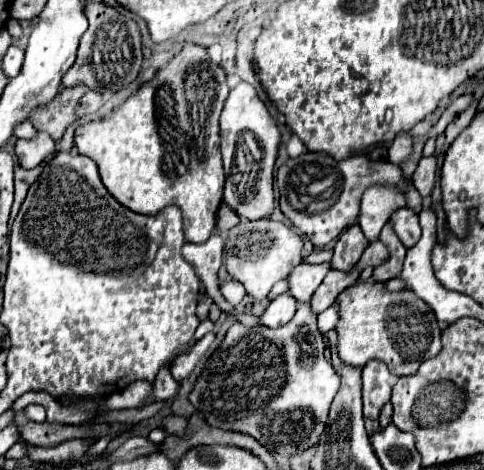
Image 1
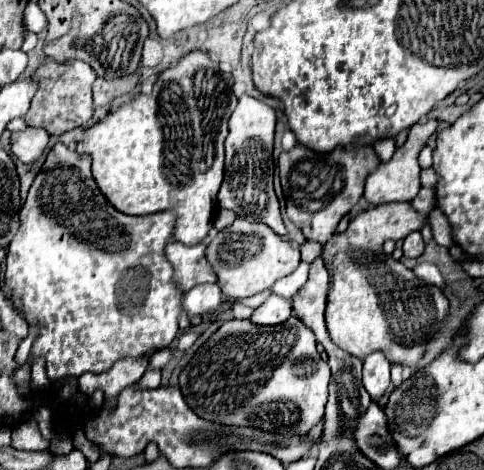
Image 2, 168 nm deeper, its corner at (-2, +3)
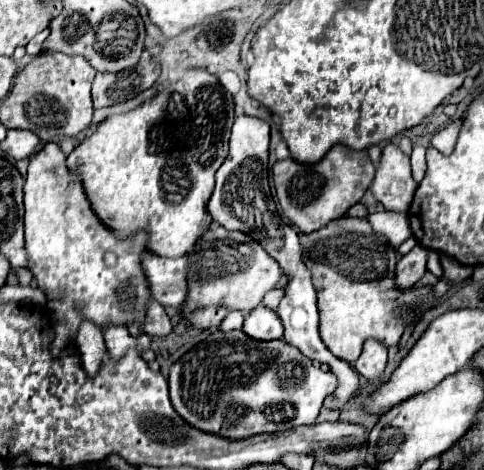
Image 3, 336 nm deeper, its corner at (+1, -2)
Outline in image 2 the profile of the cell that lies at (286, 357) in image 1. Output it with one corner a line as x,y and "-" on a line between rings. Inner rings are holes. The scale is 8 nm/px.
297,318
277,326
227,320
191,358
179,376
189,408
211,422
253,426
269,434
305,436
323,420
331,370
317,352
315,334

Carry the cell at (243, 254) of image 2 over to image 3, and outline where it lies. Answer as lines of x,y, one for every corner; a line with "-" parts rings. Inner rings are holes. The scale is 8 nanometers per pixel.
216,225
208,229
188,253
186,281
190,283
190,299
186,299
186,307
180,307
180,313
196,329
218,327
228,311
252,311
258,307
280,277
282,269
262,245
240,231
226,231

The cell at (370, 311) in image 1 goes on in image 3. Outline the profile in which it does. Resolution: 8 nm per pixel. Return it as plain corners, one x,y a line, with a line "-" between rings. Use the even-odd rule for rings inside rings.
340,217
322,227
320,231
314,231
306,235
306,243
302,245
302,259
312,271
312,283
318,291
318,311
320,311
320,337
326,343
326,347
342,361
354,363
362,351
362,345
366,339
374,337
382,341
384,345
392,347
398,345
402,339
404,329
422,313
426,313
430,307
434,307
434,291
432,287
426,289
408,289
398,291
394,285
394,267
396,267
396,251
388,243
386,235
376,233
368,219
356,219
356,217

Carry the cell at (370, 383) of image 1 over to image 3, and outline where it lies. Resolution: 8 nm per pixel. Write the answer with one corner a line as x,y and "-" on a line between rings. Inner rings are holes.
368,339
364,343
362,355
354,363
356,371
366,379
378,379
386,367
386,353
388,351
386,347
382,347
382,343
378,343
376,339

